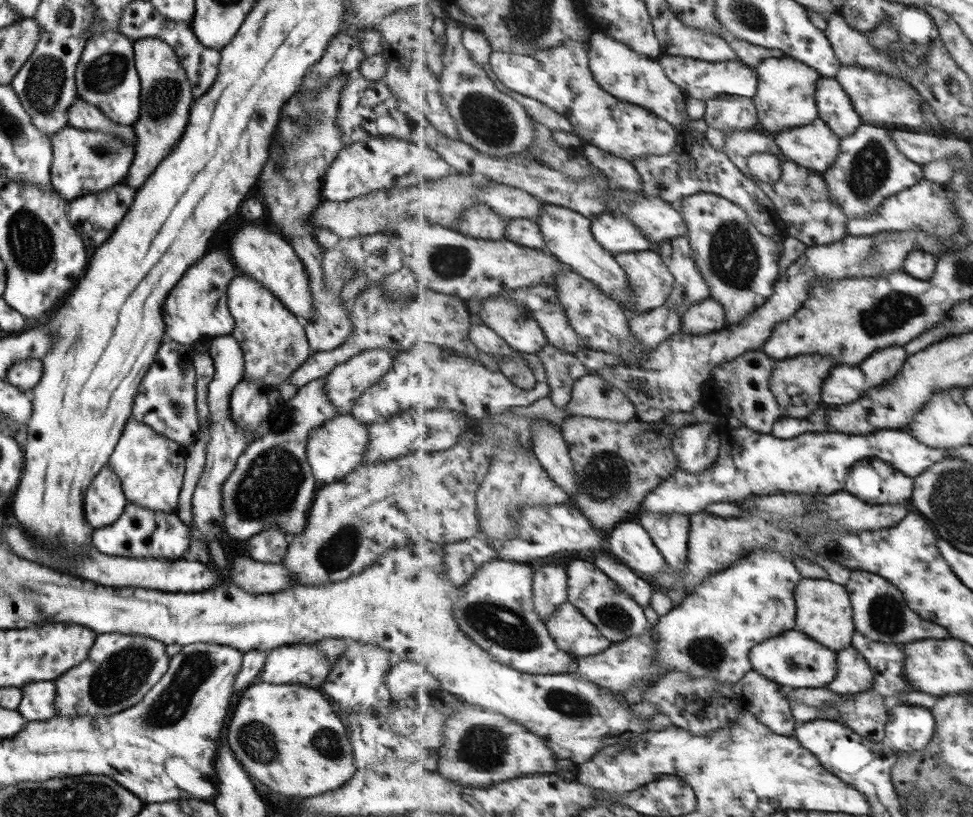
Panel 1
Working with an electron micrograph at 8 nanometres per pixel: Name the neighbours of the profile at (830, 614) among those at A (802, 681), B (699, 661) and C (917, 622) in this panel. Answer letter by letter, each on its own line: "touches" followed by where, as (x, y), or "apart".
A: touches (815, 640)
B: touches (795, 602)
C: touches (852, 606)

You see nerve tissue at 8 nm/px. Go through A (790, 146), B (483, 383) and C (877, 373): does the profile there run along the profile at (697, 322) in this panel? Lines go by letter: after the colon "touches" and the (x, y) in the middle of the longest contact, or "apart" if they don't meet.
A: apart
B: apart
C: apart

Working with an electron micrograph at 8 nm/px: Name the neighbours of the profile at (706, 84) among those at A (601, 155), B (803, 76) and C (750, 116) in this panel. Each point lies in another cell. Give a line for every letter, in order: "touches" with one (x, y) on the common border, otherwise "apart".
A: apart
B: touches (758, 82)
C: touches (730, 94)

